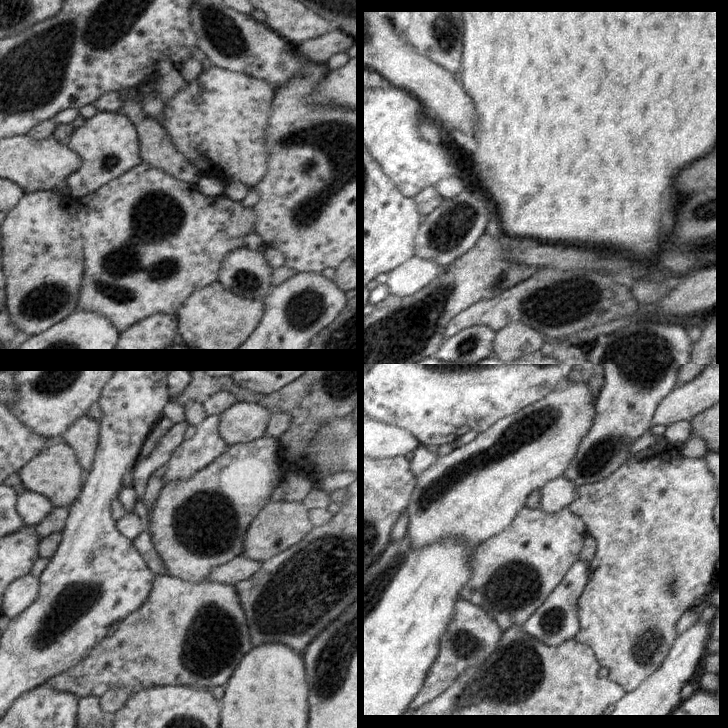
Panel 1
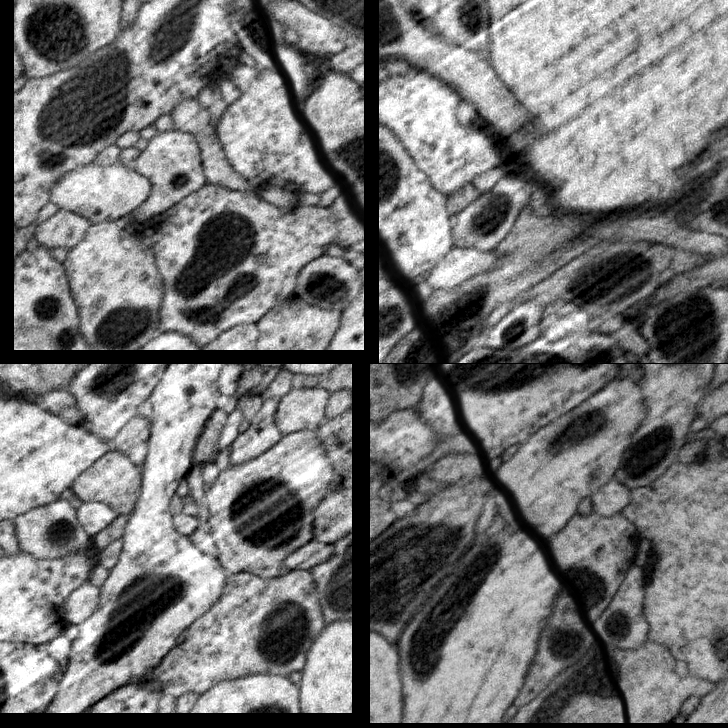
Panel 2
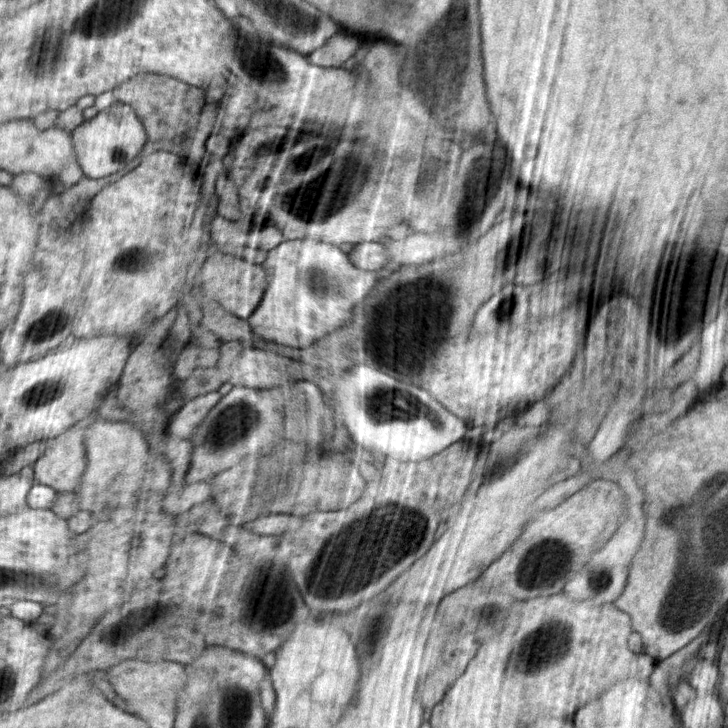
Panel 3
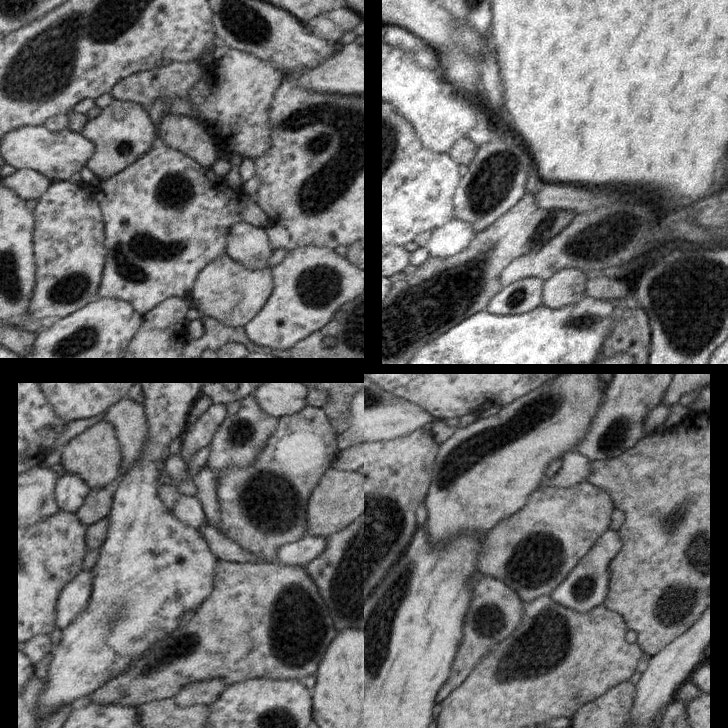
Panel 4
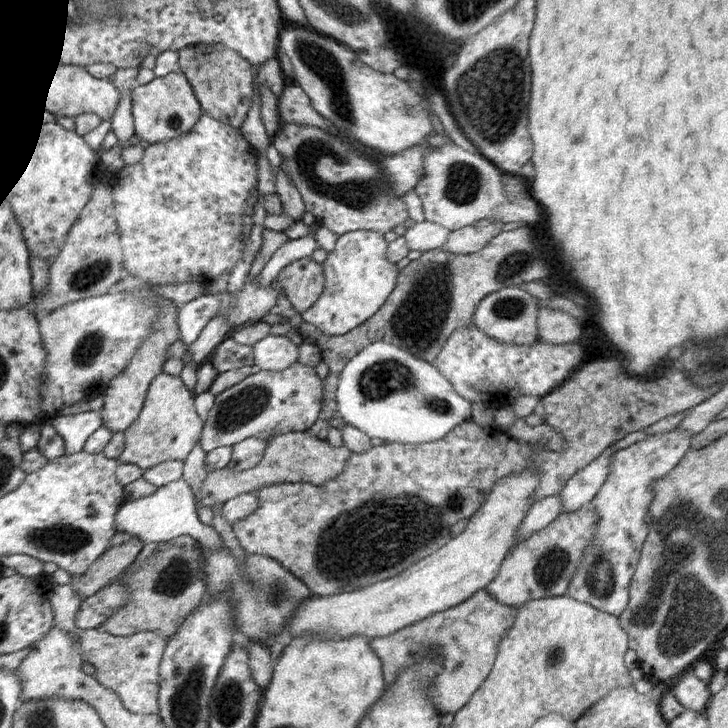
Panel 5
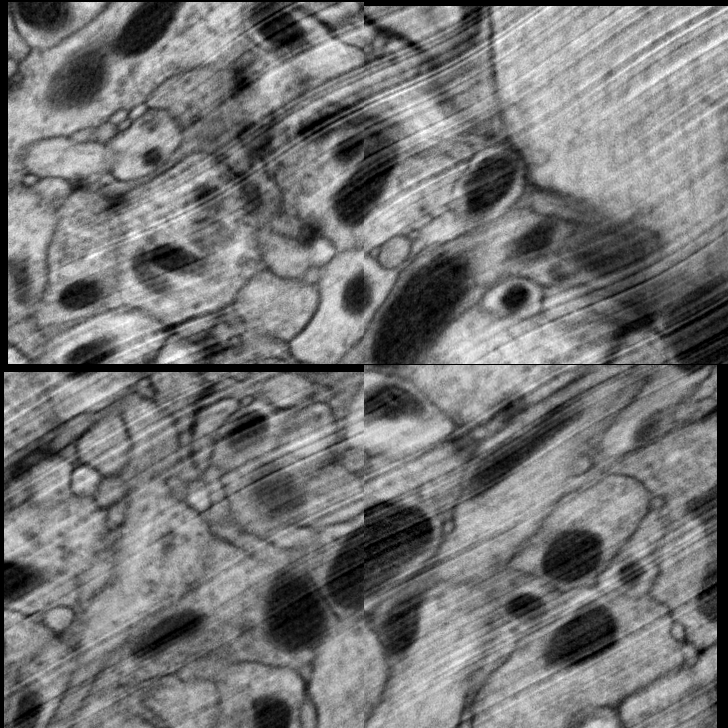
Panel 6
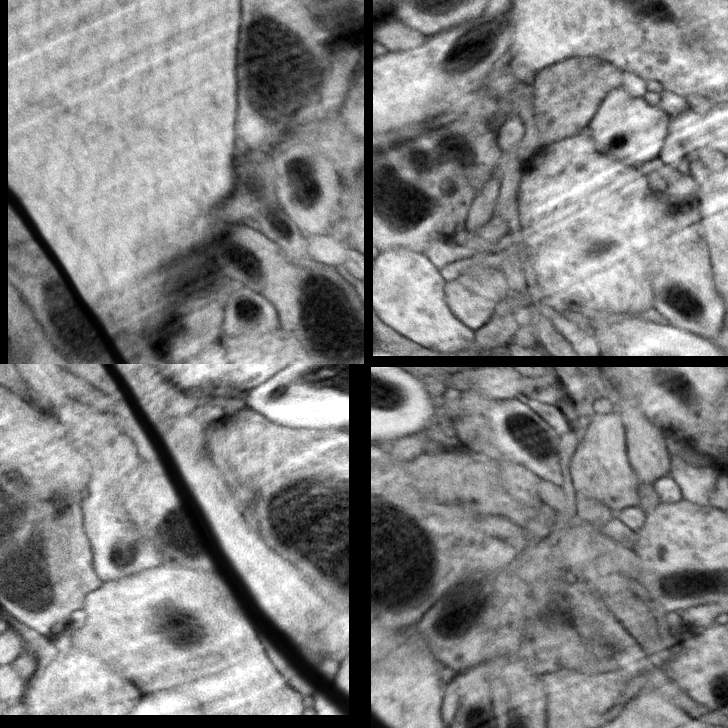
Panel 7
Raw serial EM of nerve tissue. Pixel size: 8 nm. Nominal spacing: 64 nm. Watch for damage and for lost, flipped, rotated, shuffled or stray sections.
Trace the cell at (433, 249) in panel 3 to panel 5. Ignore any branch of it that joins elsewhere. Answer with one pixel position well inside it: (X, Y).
(427, 236)

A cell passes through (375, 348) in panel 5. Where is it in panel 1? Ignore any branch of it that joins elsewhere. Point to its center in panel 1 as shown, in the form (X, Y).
(344, 446)

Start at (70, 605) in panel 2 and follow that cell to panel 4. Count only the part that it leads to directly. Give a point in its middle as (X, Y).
(76, 596)

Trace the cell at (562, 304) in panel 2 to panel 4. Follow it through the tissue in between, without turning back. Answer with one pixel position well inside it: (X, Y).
(565, 287)

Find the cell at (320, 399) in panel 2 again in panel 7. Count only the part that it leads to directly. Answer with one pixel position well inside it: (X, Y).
(496, 382)

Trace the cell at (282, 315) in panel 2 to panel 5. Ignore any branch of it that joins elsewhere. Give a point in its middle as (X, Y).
(303, 281)

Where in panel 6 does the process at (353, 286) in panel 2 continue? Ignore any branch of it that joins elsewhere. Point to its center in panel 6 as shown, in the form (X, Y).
(285, 257)

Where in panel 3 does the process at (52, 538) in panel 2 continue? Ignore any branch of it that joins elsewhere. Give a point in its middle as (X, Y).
(8, 492)

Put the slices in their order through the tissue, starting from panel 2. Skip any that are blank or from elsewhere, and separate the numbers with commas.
2, 1, 4, 6, 3, 7, 5

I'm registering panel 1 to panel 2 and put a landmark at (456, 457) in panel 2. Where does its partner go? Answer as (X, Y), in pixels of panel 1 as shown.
(377, 453)

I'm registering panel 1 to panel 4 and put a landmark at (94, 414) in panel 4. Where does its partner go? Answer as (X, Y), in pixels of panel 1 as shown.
(53, 434)

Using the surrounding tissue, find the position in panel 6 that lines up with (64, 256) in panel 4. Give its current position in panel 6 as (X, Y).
(79, 259)

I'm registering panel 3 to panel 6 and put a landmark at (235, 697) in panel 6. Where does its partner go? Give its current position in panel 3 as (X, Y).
(201, 679)

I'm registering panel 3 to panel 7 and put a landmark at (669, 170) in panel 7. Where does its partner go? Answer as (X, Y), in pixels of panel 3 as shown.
(71, 191)

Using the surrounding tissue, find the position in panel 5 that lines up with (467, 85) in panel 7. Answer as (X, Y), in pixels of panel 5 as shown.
(313, 85)

